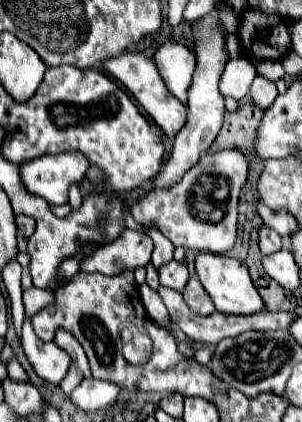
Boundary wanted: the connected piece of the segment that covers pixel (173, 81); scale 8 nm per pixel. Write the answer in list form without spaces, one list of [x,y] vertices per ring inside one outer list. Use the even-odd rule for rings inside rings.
[[[166,41],[158,47],[154,55],[154,63],[168,91],[174,97],[178,97],[182,103],[186,103],[186,91],[188,85],[192,83],[192,69],[194,69],[192,51],[182,43]]]

